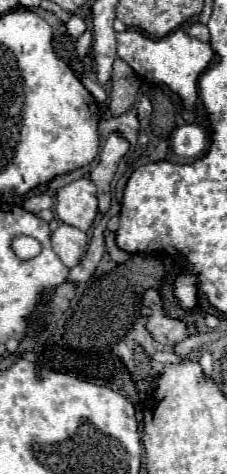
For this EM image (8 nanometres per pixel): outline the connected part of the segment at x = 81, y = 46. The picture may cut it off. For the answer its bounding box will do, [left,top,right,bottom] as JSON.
[76,29,92,57]

